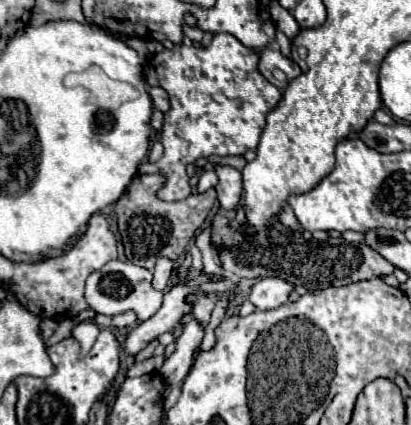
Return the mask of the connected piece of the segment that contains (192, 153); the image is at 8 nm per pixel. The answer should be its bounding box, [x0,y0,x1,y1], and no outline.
[140,34,282,200]

